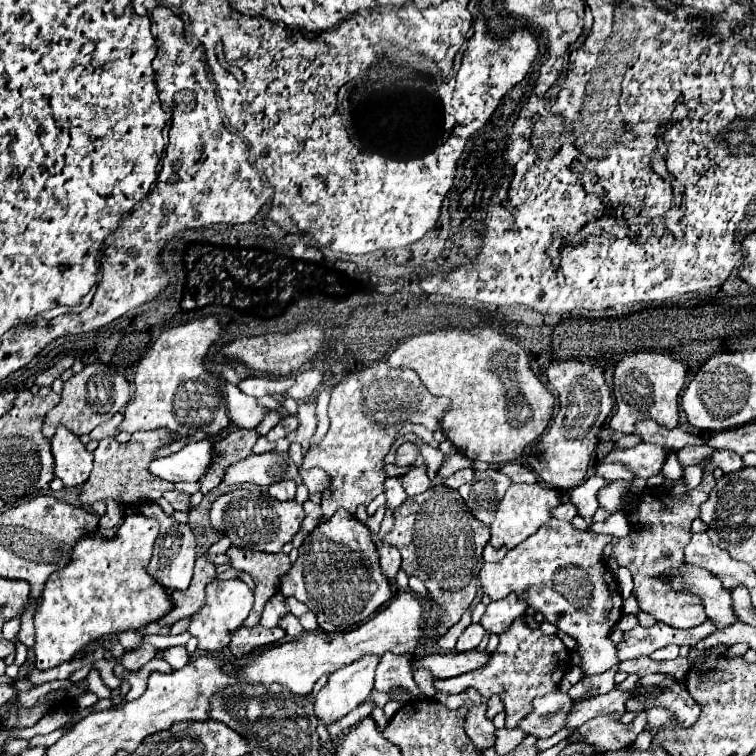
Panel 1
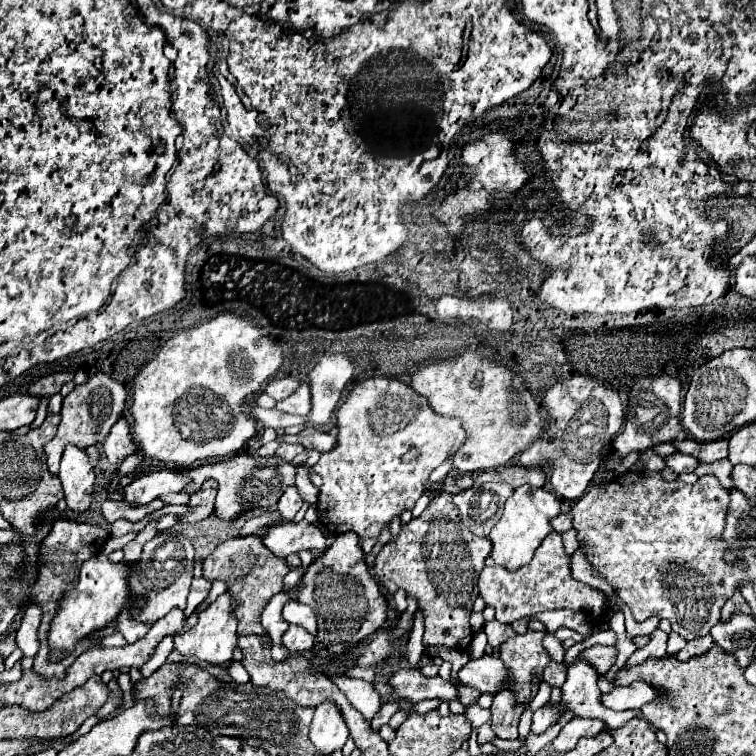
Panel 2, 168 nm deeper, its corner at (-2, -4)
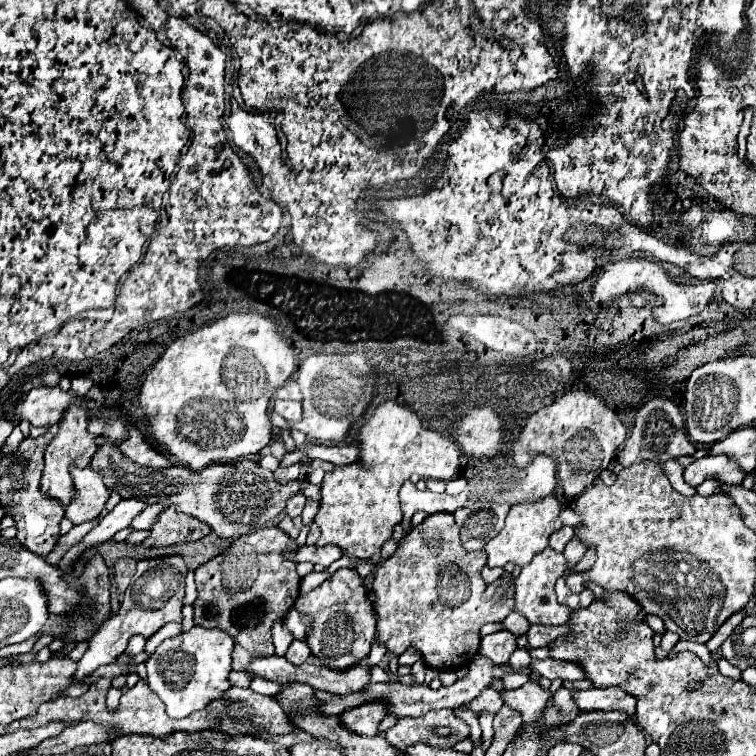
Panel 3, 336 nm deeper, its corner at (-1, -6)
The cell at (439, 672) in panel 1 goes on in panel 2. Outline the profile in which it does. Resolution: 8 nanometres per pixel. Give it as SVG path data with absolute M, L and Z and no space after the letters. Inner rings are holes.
M485 653L479 659L469 659L469 663L459 669L457 679L477 691L495 693L499 691L499 683L507 679L507 667L503 667L499 657Z

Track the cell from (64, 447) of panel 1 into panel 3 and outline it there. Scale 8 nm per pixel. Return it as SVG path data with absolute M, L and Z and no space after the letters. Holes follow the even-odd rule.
M74 467L72 477L74 477L74 485L76 485L76 497L68 505L66 517L74 525L80 525L84 521L96 519L104 511L110 491L102 483L102 477L98 475L98 471L94 471L92 467L86 467L86 469Z

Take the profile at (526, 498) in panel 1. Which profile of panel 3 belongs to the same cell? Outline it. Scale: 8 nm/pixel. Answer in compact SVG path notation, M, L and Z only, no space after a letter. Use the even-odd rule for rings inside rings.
M546 497L534 505L514 505L506 517L506 525L492 541L486 543L484 551L488 553L488 567L504 567L508 561L524 567L532 557L548 547L548 537L560 529L558 523L560 503L556 497Z

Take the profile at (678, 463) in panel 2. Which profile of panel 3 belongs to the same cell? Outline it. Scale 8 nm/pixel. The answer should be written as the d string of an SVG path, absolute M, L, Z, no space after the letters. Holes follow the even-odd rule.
M708 455L708 457L696 459L684 471L684 479L692 487L698 487L702 481L714 479L714 477L726 481L728 485L740 485L744 481L746 473L742 471L742 467L734 459L730 459L726 455L716 455L716 457Z

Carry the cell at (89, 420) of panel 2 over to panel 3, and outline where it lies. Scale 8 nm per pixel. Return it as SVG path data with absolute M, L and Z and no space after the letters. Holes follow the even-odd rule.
M68 409L60 421L60 431L58 435L50 441L48 449L46 449L46 467L44 467L44 475L42 475L42 493L56 499L56 501L62 501L64 507L68 507L68 503L72 501L74 497L74 481L72 481L72 475L70 475L70 467L76 465L76 467L88 467L90 465L90 459L96 451L96 437L90 437L90 433L86 433L86 409Z

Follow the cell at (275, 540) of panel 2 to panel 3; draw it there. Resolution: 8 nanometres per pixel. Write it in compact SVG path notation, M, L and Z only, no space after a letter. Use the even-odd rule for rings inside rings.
M304 545L304 547L300 547L296 553L286 553L286 557L294 557L296 563L300 563L300 561L310 561L310 563L314 563L314 565L330 567L336 559L342 557L342 551L340 551L340 549L334 549L332 545L322 547L322 549Z

